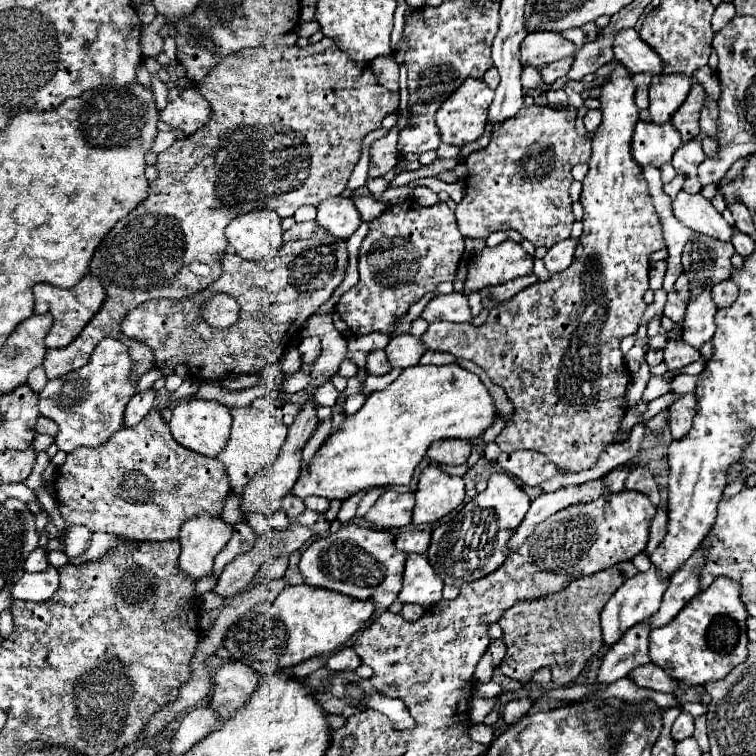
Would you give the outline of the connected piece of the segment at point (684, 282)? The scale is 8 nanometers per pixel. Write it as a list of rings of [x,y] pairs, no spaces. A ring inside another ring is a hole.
[[[680,275],[676,285],[674,285],[674,291],[668,293],[668,301],[666,301],[666,307],[664,307],[664,315],[668,319],[672,319],[674,323],[682,323],[684,321],[684,315],[686,315],[686,307],[688,307],[688,301],[690,301],[690,281],[686,275]]]

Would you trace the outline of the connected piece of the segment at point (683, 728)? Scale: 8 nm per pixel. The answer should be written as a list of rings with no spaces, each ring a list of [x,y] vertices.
[[[682,711],[672,725],[672,739],[682,741],[686,737],[692,737],[692,733],[694,733],[694,717],[690,713]]]

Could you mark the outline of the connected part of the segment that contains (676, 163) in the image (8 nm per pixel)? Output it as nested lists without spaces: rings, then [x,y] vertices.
[[[692,139],[688,141],[686,145],[682,145],[674,159],[672,159],[672,167],[676,169],[678,175],[684,175],[684,185],[682,189],[690,195],[696,195],[700,193],[702,185],[698,181],[698,165],[704,161],[704,151],[702,151],[702,145],[698,139]]]

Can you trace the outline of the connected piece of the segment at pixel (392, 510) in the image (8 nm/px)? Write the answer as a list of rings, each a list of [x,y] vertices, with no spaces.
[[[388,491],[384,493],[374,507],[366,513],[366,521],[380,529],[398,529],[412,523],[412,509],[414,509],[414,493],[398,493]]]

